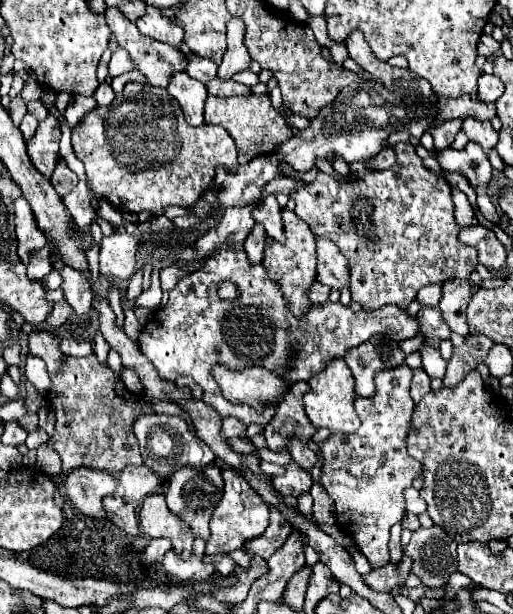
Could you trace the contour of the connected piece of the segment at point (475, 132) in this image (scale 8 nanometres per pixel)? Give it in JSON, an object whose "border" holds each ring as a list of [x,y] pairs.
{"border":[[[463,119],[463,131],[471,141],[481,145],[485,153],[495,149],[497,145],[497,131],[491,127],[491,121],[475,121],[475,119]]]}

